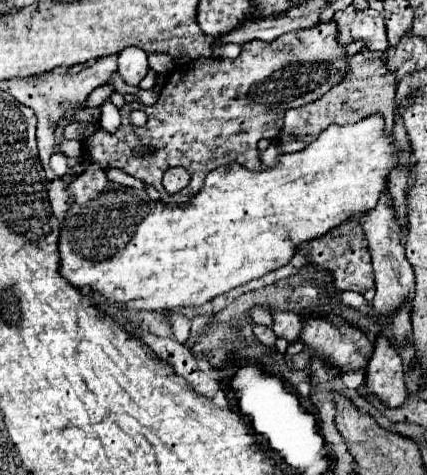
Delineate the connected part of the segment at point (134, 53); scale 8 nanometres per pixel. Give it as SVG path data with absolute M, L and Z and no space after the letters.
M128 47L118 55L118 73L128 85L138 85L148 73L148 55L142 49Z

